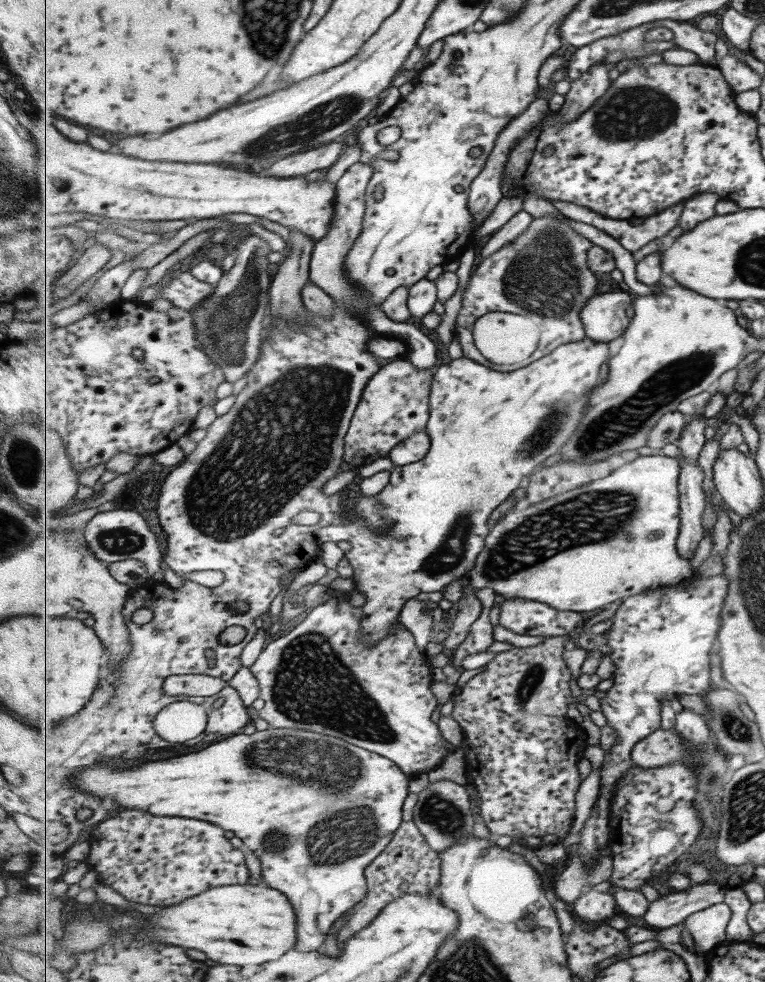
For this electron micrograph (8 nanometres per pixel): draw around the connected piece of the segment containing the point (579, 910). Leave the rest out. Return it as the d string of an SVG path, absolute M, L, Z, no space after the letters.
M591 889L574 902L574 914L582 918L590 926L606 922L607 919L619 912L613 889L598 892Z

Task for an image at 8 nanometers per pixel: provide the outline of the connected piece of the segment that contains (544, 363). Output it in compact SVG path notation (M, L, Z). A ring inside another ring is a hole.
M585 338L583 341L571 342L559 346L554 353L549 354L531 365L518 368L514 371L499 372L491 370L491 368L475 362L474 359L466 357L452 360L450 363L440 366L435 370L434 382L431 388L430 397L430 421L428 422L426 431L431 437L431 446L426 458L420 462L411 464L409 466L396 466L391 473L391 481L385 487L381 494L374 497L361 497L355 501L355 507L360 510L360 520L357 523L347 523L346 525L329 525L325 528L320 528L317 531L317 536L321 542L341 542L346 540L351 544L351 549L345 553L345 556L351 561L355 574L353 580L356 582L357 588L355 589L360 594L365 596L365 604L360 607L363 611L362 620L362 638L368 644L380 643L385 637L390 637L394 633L397 625L400 624L400 614L403 607L411 598L423 594L423 592L441 592L445 590L450 584L456 580L464 579L469 575L469 572L475 568L479 554L486 550L486 540L490 535L489 530L489 516L521 486L523 478L529 476L535 466L543 464L549 456L555 456L555 452L559 452L577 432L577 428L581 424L581 420L585 418L587 412L587 404L589 404L591 393L601 385L601 378L599 378L599 370L603 364L609 363L611 359L611 350L609 344L605 342L597 342L591 338ZM401 522L411 526L411 536L407 538L397 538L393 534L389 534L391 530L395 530L395 526L399 526Z

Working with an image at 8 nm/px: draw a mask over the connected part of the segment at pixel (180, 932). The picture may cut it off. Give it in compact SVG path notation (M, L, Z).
M216 886L199 896L192 896L179 904L165 906L151 922L151 936L155 942L167 942L185 948L203 950L219 964L265 964L279 960L297 944L297 916L289 898L269 886Z

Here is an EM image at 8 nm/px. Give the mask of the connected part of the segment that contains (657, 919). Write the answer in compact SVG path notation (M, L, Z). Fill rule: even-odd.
M699 883L690 889L660 895L650 903L644 922L656 931L684 923L689 916L710 906L725 902L726 888L720 884Z

